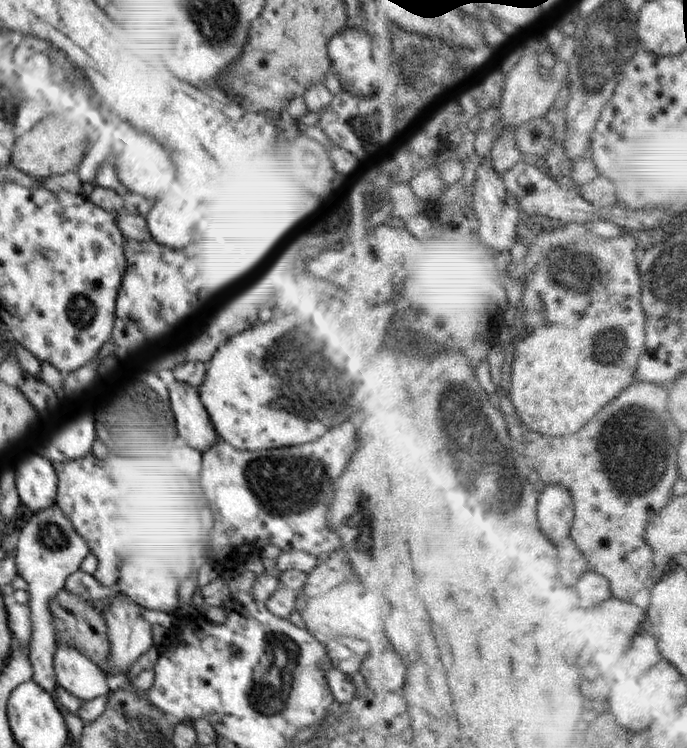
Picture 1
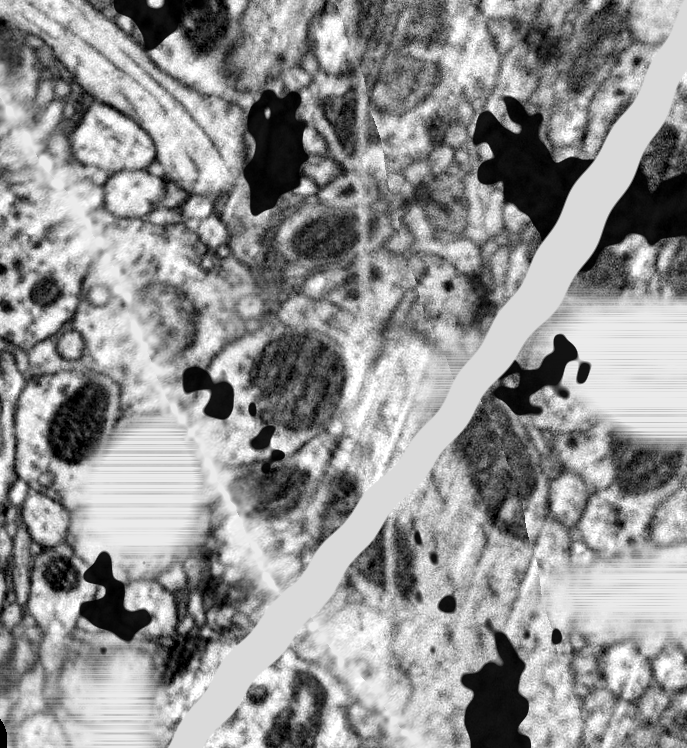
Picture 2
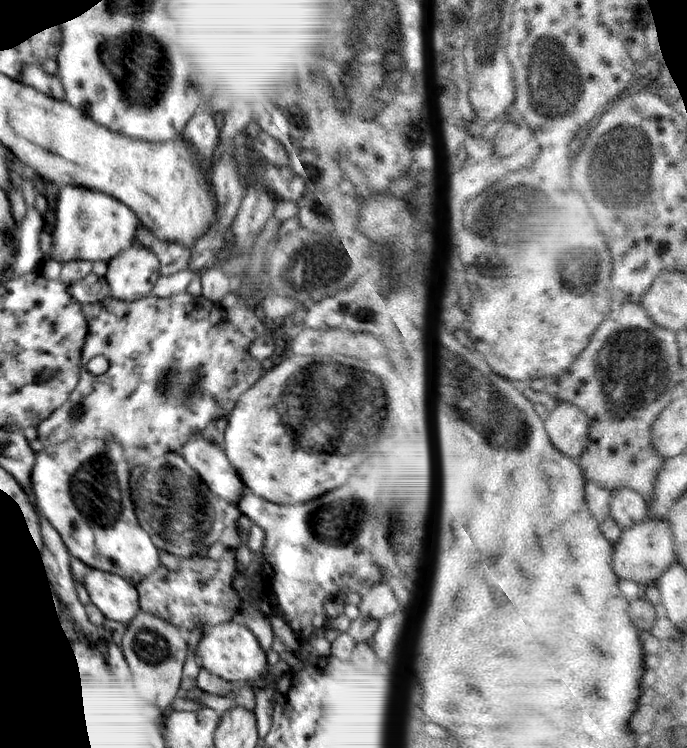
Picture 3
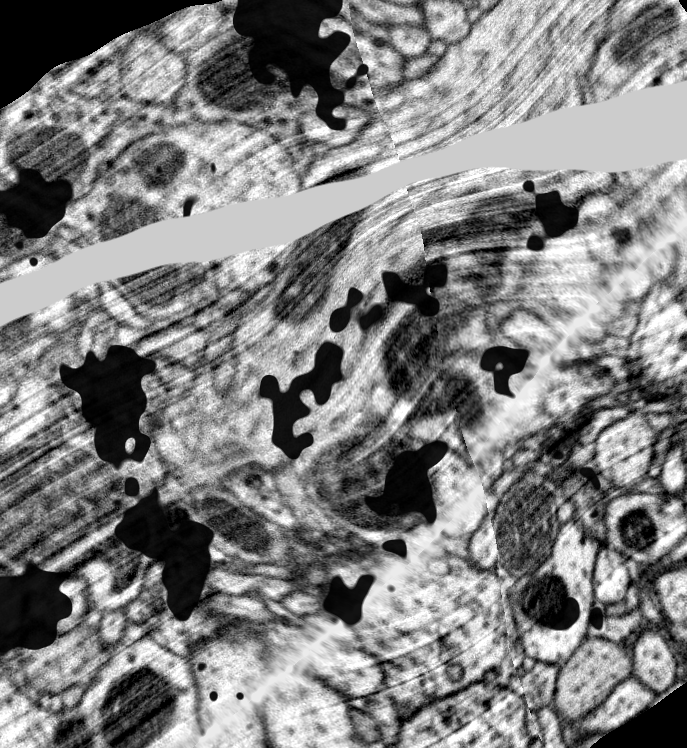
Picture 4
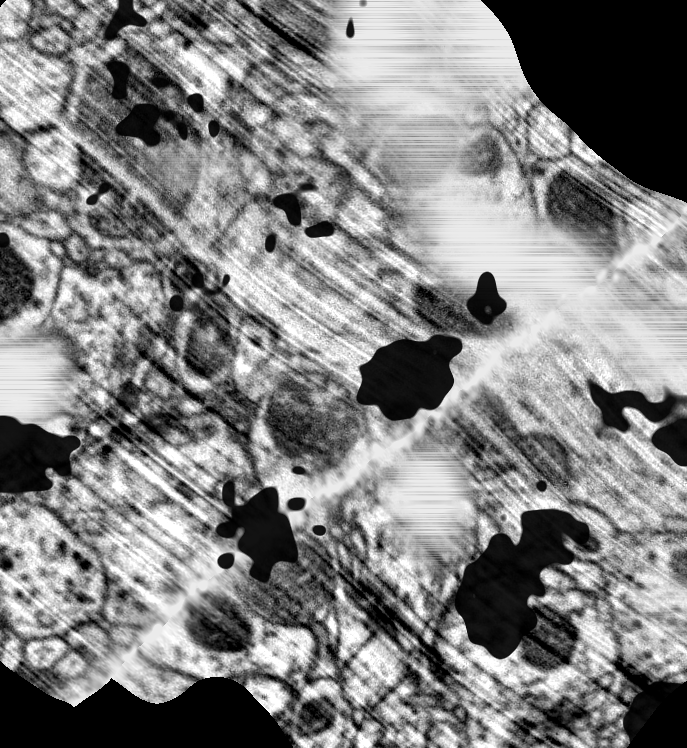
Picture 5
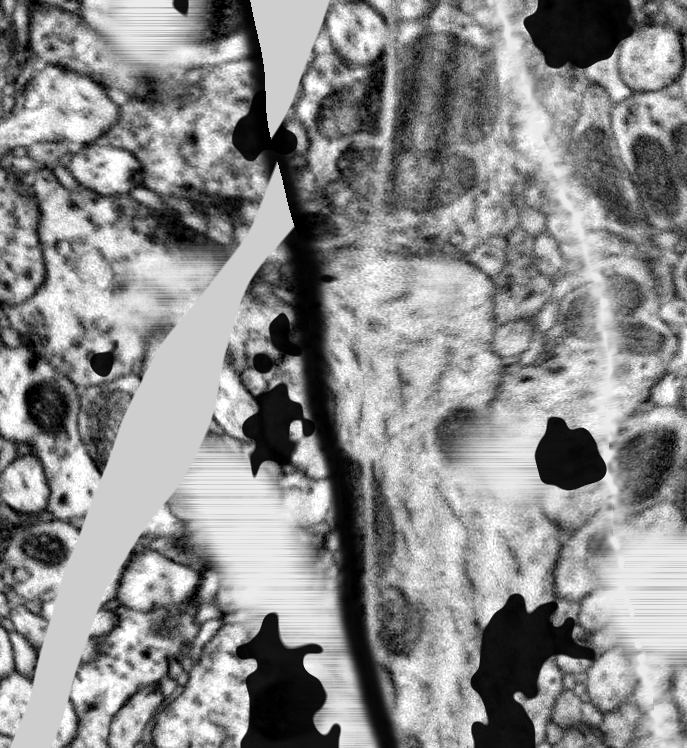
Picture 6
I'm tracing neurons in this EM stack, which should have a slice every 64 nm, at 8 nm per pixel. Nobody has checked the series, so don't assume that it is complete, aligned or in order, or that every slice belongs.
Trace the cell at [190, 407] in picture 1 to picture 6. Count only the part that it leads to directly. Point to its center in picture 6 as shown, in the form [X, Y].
[235, 408]

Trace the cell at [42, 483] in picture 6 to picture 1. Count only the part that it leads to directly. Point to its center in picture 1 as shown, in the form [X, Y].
[37, 478]

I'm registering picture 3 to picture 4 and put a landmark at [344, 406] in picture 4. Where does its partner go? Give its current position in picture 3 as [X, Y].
[412, 414]

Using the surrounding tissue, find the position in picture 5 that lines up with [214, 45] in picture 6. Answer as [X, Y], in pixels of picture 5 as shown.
[31, 301]

